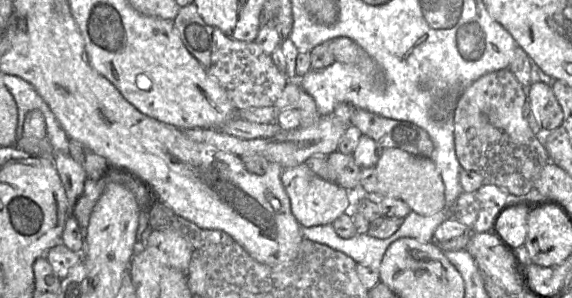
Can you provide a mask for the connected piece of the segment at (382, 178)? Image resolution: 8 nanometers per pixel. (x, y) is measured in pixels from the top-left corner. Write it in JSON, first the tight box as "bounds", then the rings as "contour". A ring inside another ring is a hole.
{"bounds":[375,148,446,216],"contour":[[[385,148],[375,165],[375,170],[376,198],[401,199],[413,212],[423,216],[430,216],[446,209],[444,183],[435,163],[430,158],[413,155],[398,148]]]}

